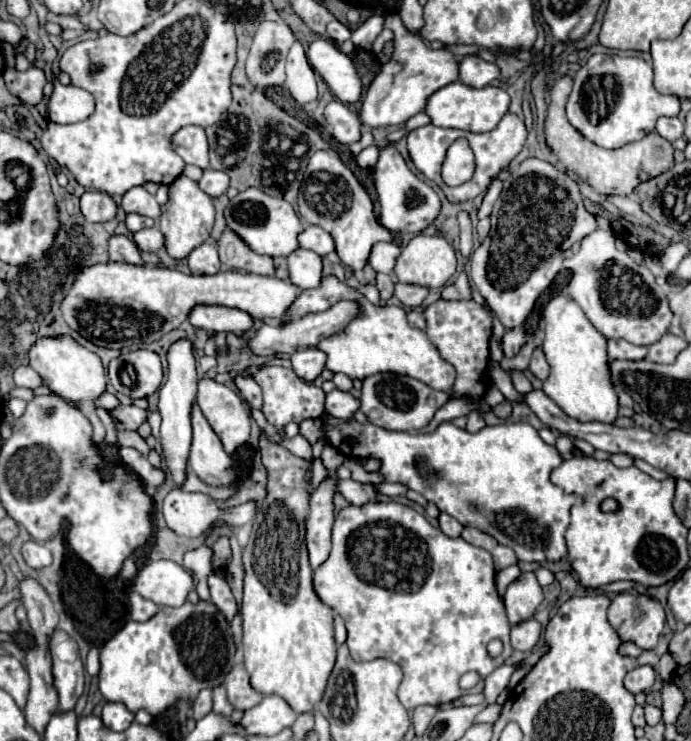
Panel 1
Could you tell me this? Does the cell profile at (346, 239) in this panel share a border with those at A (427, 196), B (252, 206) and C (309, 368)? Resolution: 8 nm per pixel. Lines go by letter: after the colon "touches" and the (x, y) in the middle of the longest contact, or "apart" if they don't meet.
A: touches (383, 225)
B: touches (299, 216)
C: apart

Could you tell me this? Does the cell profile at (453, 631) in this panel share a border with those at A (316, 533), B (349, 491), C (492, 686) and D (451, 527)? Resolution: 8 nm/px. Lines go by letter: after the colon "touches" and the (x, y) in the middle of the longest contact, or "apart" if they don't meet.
A: touches (331, 543)
B: touches (363, 503)
C: touches (490, 673)
D: touches (445, 533)

